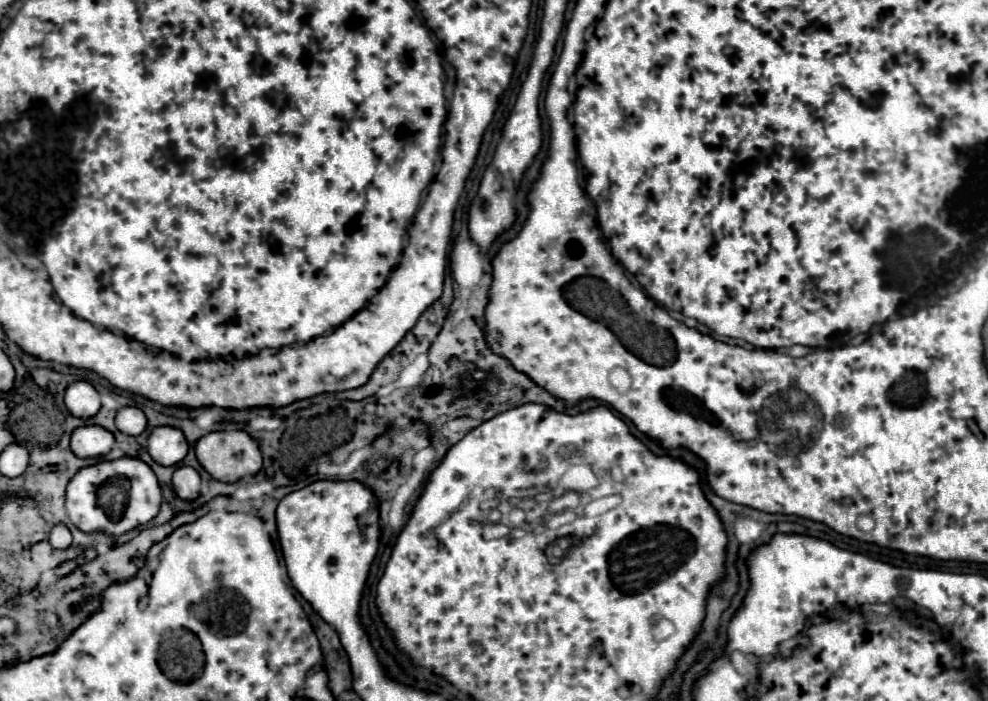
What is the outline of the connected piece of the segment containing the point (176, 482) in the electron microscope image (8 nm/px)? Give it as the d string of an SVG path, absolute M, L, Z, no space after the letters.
M179 465L173 473L173 487L181 499L195 499L199 495L201 477L193 467Z

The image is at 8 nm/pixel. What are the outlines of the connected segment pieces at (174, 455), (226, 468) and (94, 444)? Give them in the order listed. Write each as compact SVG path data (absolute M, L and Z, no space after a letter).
M161 425L151 431L147 451L161 465L177 465L187 455L189 443L181 429L171 425Z
M213 431L203 435L195 443L199 463L219 481L237 481L247 475L255 475L261 469L261 451L257 443L245 431Z
M83 425L71 433L71 451L77 457L101 457L113 447L113 433L101 425Z

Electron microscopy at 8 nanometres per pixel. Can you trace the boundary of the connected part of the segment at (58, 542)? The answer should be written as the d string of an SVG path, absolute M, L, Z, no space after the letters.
M57 523L57 525L51 529L49 541L51 541L53 547L57 547L57 549L65 549L65 547L71 545L71 531L67 529L67 525Z

